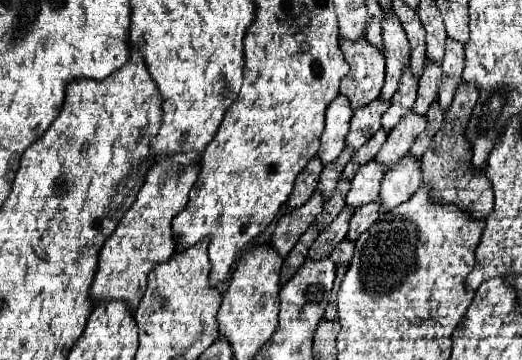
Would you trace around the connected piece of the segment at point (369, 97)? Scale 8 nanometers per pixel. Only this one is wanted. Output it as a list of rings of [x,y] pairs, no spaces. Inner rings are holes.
[[[340,39],[340,49],[350,65],[350,73],[340,81],[340,93],[348,97],[352,109],[370,105],[384,85],[384,55],[360,39],[358,43],[346,43]]]

